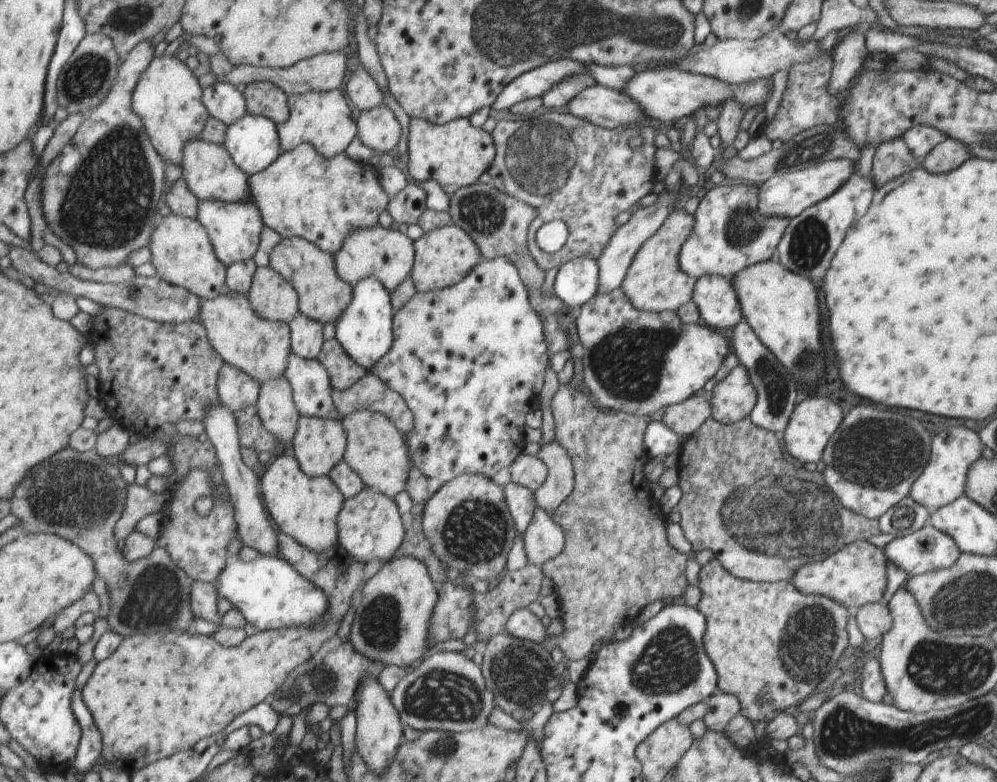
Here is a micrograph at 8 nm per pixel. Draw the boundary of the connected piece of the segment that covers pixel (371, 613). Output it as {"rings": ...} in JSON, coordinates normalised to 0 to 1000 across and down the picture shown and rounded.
{"rings":[[[403,711],[403,714],[393,714],[384,721],[383,726],[373,739],[367,742],[364,749],[363,762],[358,766],[357,786],[351,818],[357,826],[357,831],[367,839],[369,844],[381,844],[385,852],[407,852],[418,850],[429,826],[429,803],[431,793],[438,776],[439,760],[437,752],[429,737],[429,729],[425,719],[419,719],[415,711]]]}

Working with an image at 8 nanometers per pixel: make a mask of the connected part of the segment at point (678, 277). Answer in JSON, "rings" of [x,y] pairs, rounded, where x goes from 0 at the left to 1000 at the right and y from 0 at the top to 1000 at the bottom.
{"rings":[[[681,263],[673,270],[660,297],[656,302],[652,302],[644,312],[644,317],[638,322],[638,327],[636,327],[636,332],[633,332],[632,343],[628,348],[626,361],[622,366],[624,373],[628,373],[628,379],[632,381],[638,394],[658,400],[680,398],[692,384],[695,384],[699,357],[684,345],[680,326],[688,307],[695,301],[697,284],[698,277],[686,271]]]}

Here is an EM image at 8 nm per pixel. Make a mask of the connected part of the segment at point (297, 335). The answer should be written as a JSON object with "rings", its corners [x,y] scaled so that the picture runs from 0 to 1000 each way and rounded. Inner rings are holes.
{"rings":[[[305,400],[299,402],[297,409],[291,413],[294,450],[308,459],[320,458],[326,444],[326,416],[325,412],[315,409]]]}

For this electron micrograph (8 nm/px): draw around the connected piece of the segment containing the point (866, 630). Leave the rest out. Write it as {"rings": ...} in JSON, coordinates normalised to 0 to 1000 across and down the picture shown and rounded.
{"rings":[[[885,770],[863,776],[857,789],[865,813],[870,818],[879,818],[880,813],[885,816],[887,808],[895,803],[895,785]]]}

